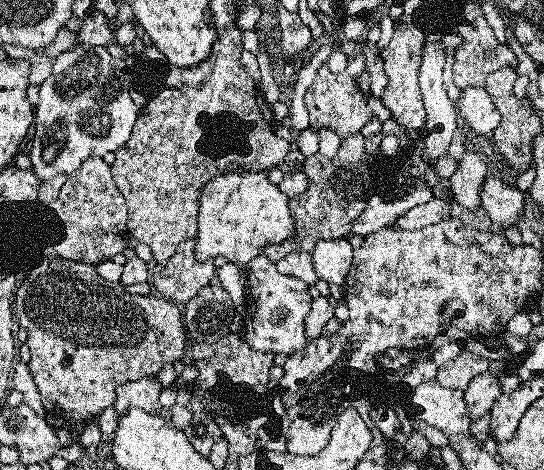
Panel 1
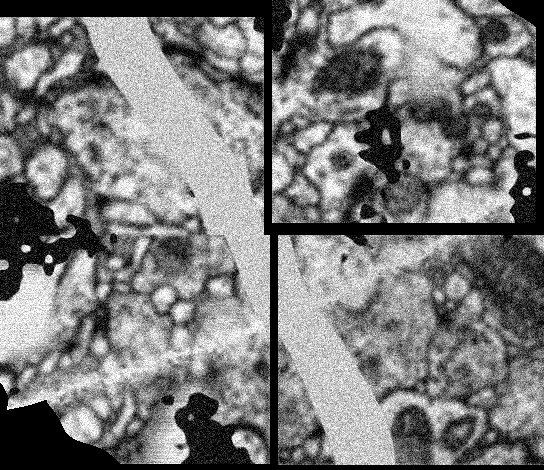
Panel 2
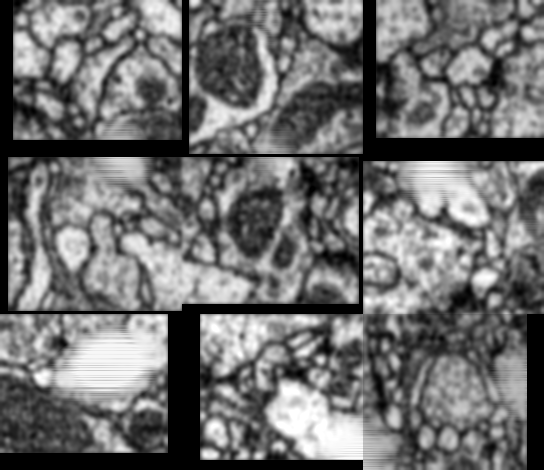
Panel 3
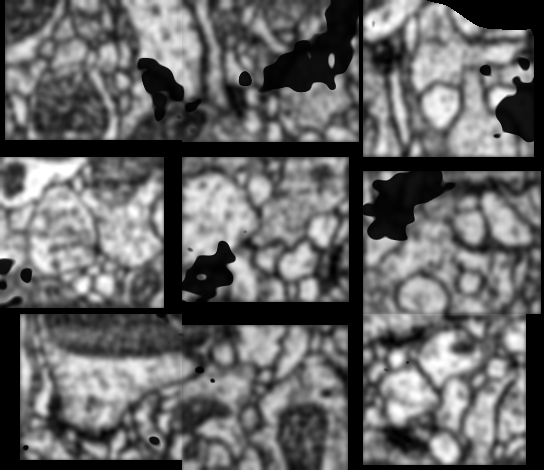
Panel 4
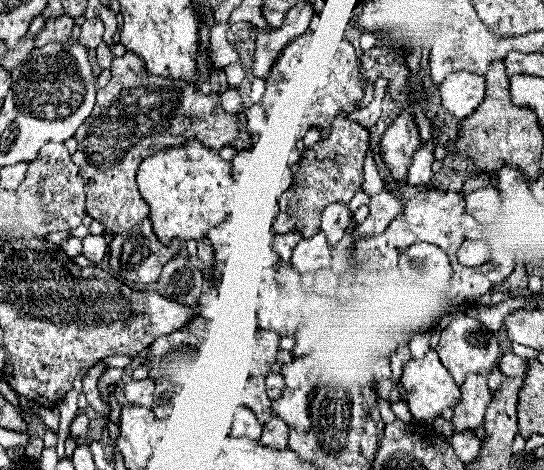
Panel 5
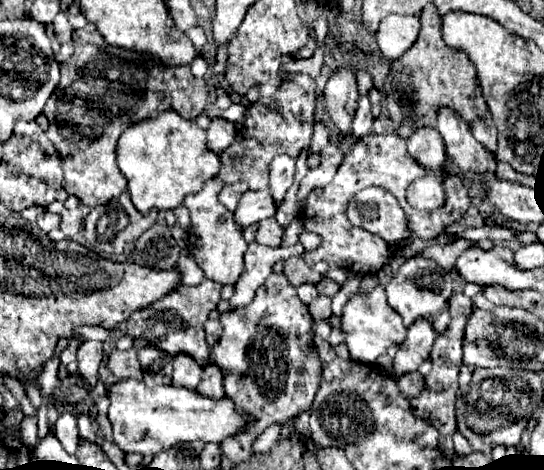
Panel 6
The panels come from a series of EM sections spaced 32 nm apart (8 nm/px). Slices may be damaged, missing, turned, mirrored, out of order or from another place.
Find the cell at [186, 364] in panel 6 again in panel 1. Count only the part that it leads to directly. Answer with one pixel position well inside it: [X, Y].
[220, 451]

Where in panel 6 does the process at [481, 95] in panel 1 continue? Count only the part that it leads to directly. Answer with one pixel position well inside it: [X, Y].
[397, 34]

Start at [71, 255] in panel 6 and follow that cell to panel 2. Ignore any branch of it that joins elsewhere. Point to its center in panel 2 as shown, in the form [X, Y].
[533, 259]

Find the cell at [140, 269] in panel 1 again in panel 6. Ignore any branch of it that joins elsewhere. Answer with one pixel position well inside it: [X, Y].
[71, 221]

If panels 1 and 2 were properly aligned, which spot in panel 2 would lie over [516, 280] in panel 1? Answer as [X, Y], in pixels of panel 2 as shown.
[82, 104]

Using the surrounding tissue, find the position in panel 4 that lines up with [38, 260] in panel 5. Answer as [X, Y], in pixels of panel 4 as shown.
[47, 301]

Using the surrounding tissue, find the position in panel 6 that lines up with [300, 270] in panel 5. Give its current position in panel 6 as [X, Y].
[246, 220]

